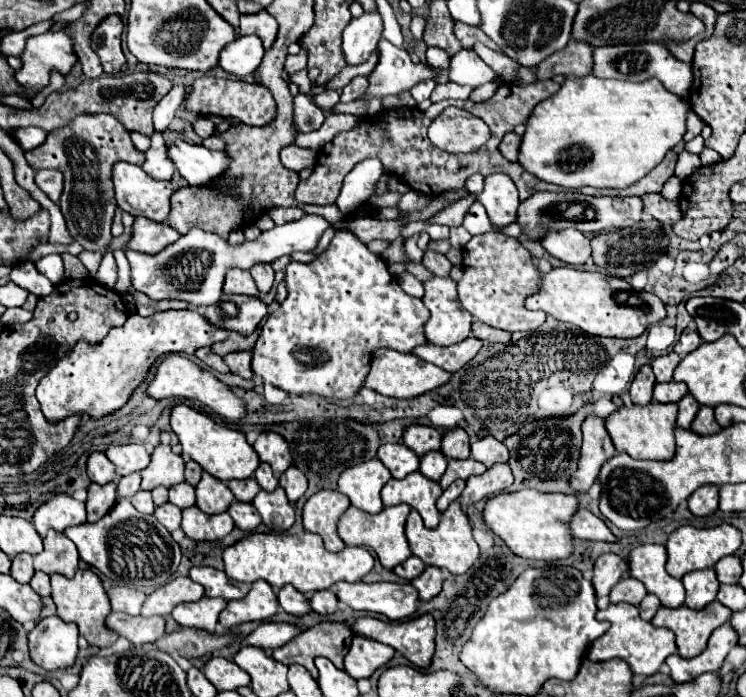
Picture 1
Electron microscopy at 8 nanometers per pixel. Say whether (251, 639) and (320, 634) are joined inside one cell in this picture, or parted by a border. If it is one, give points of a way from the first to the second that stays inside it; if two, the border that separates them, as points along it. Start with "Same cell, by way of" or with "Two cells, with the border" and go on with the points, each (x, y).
Two cells, with the border (270, 652), (274, 651), (276, 648), (279, 648), (280, 646), (283, 646), (286, 642), (292, 640), (292, 638), (299, 636), (303, 632), (303, 629)

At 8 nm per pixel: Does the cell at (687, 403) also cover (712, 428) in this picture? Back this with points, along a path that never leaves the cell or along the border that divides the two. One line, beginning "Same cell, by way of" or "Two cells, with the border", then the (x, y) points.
Two cells, with the border (691, 429), (692, 422), (696, 419), (696, 416), (700, 411), (701, 405)

